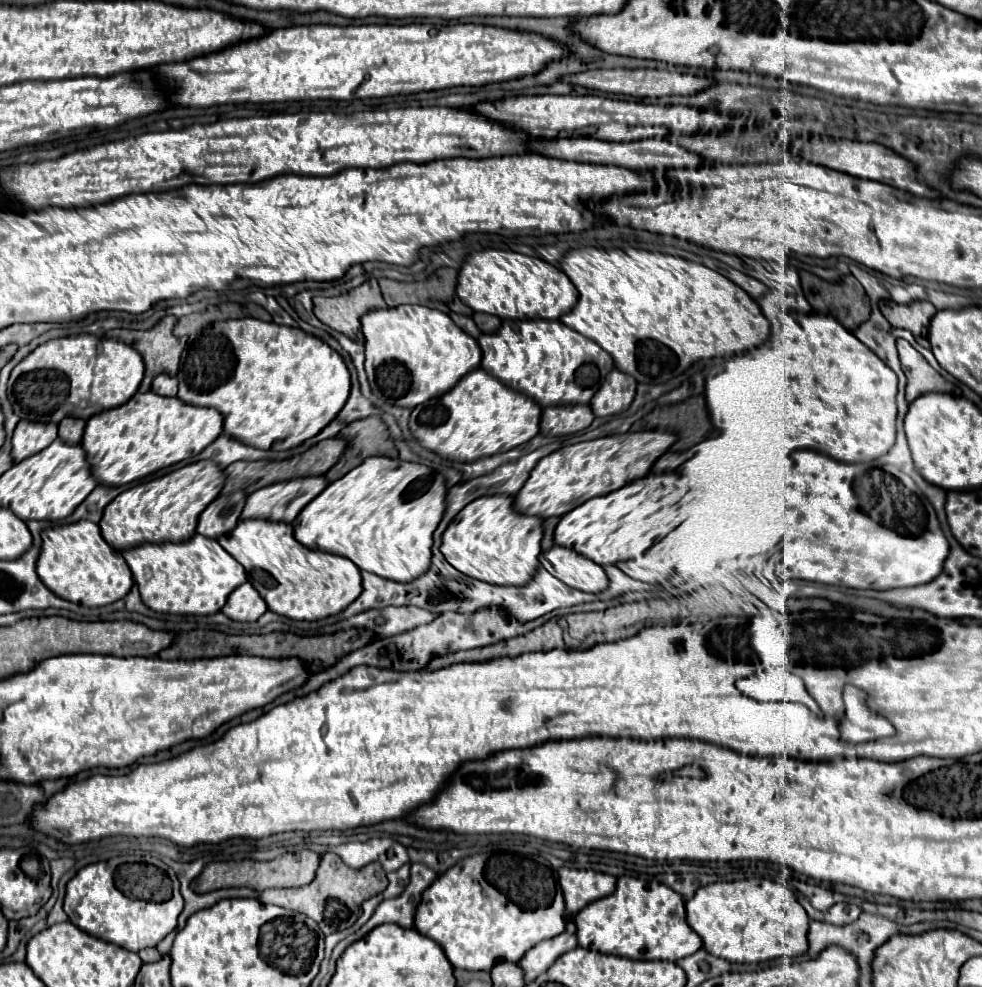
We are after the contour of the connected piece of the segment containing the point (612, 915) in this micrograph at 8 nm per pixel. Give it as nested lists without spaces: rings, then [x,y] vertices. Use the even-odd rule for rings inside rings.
[[[619,877],[615,893],[589,903],[575,915],[577,941],[581,947],[621,955],[627,959],[679,961],[701,949],[699,937],[685,921],[685,901],[679,893],[657,881]]]

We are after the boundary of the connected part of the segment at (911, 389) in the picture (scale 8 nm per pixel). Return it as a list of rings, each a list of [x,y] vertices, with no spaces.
[[[897,341],[897,351],[899,351],[903,373],[907,377],[907,401],[909,403],[923,393],[947,391],[945,379],[907,341]]]

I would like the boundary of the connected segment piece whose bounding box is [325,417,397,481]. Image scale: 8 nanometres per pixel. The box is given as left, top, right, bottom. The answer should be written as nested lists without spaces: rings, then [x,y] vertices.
[[[367,417],[355,421],[345,429],[341,429],[337,437],[343,437],[347,441],[347,449],[343,451],[343,457],[339,457],[337,465],[325,473],[329,481],[333,481],[339,475],[345,475],[349,469],[357,467],[359,461],[363,461],[365,457],[371,455],[397,457],[397,449],[381,417]]]

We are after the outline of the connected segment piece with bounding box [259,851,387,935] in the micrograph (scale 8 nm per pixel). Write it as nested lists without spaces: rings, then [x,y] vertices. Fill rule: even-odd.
[[[327,851],[321,855],[319,873],[315,875],[315,881],[311,881],[311,885],[293,887],[293,889],[267,889],[259,895],[259,901],[295,909],[311,917],[313,921],[317,921],[317,925],[321,925],[321,931],[329,935],[329,933],[345,931],[347,927],[351,927],[359,919],[361,903],[385,891],[385,887],[387,887],[387,875],[379,863],[365,865],[363,869],[351,869],[335,853]]]

